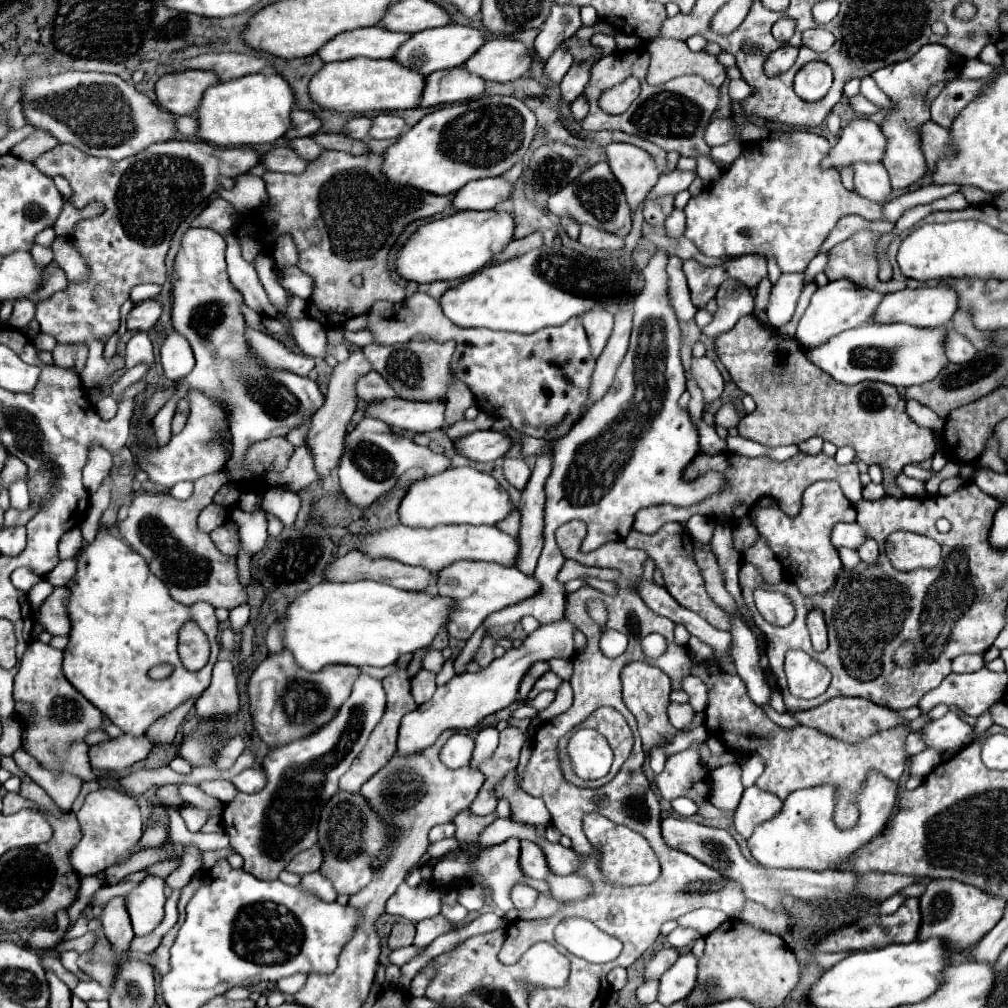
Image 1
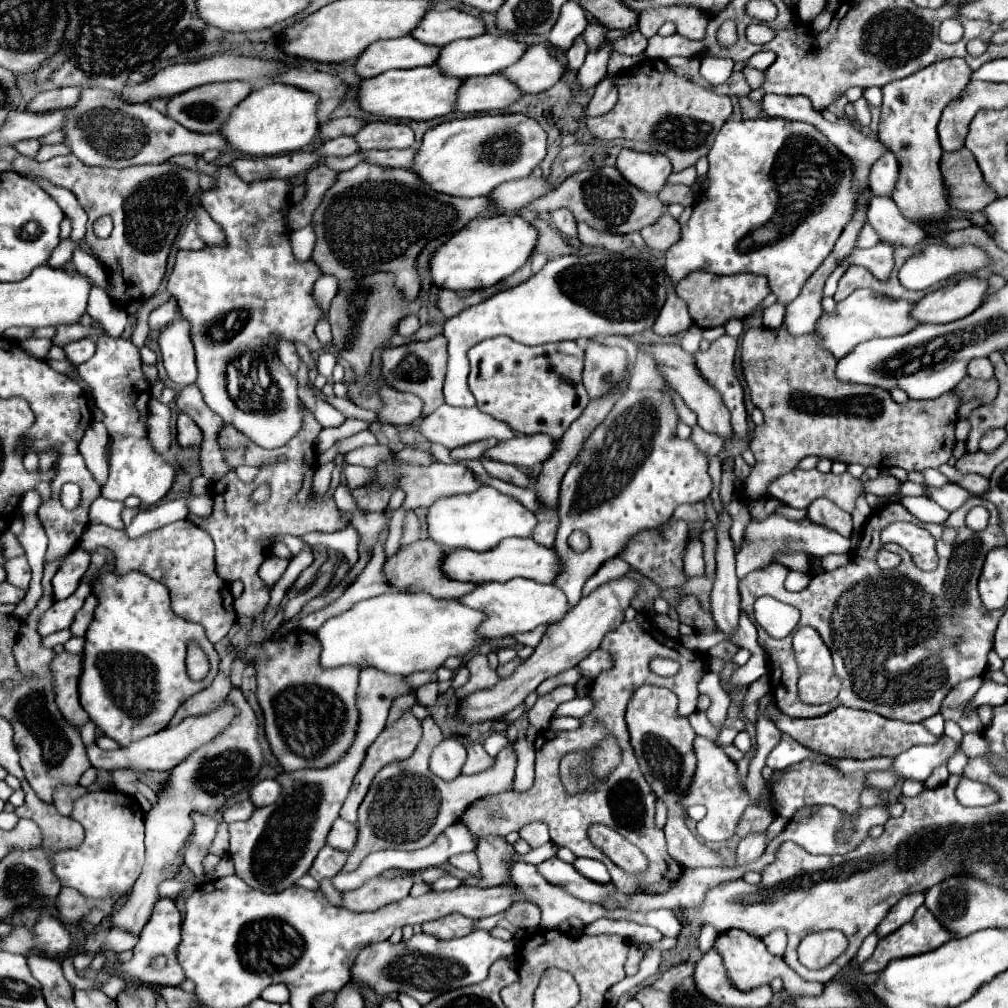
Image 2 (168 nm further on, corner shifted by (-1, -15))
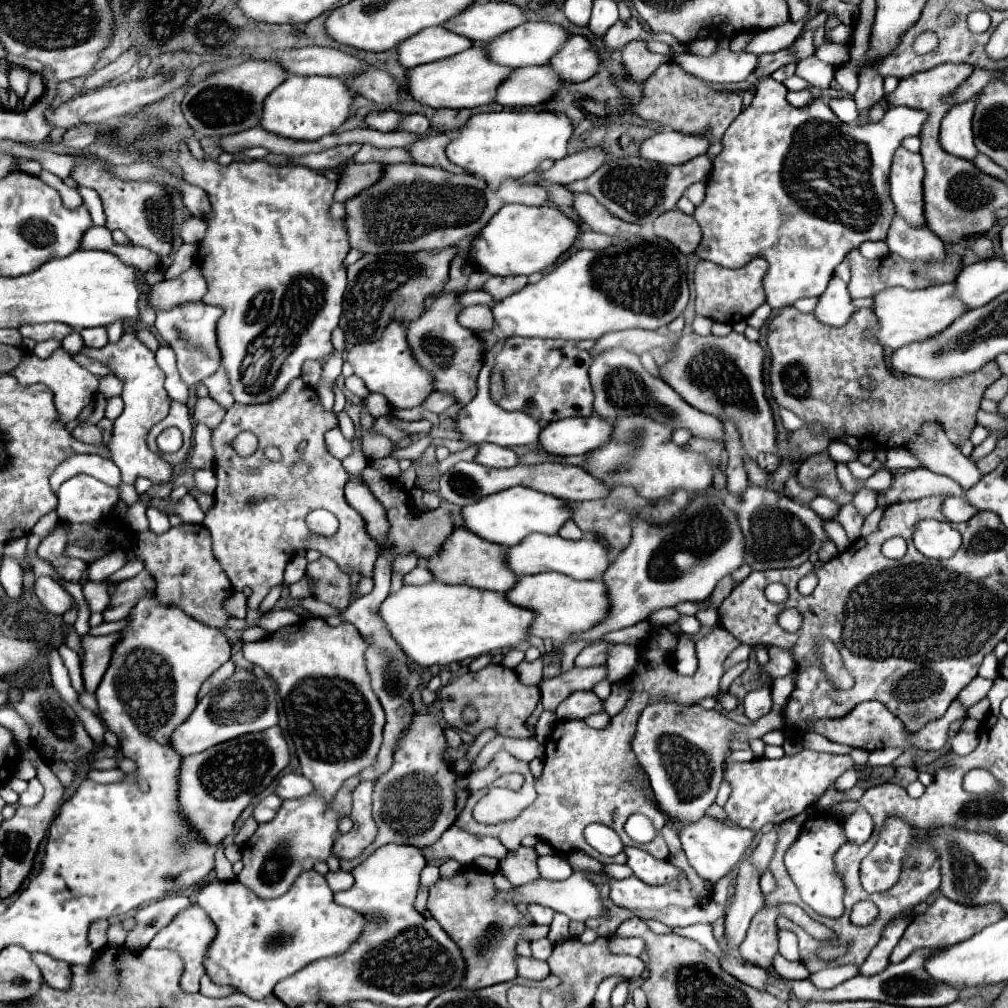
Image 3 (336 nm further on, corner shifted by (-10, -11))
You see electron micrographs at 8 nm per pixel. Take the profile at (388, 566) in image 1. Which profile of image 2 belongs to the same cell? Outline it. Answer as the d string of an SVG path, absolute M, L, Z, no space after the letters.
M417 540L413 544L401 546L397 554L387 558L387 562L383 566L383 574L387 578L387 584L393 590L401 590L401 592L411 592L411 594L425 592L425 594L431 594L435 598L447 598L447 600L459 598L459 596L471 592L475 588L475 584L455 582L455 580L449 580L447 576L443 576L443 572L439 570L441 558L443 558L443 550L439 544L435 544L433 540Z

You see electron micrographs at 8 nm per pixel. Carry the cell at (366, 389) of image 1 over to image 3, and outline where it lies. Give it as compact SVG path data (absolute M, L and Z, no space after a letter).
M432 392L432 394L428 396L428 400L424 402L424 406L426 406L428 410L436 412L436 414L444 412L444 410L450 408L452 404L456 404L456 398L450 396L450 394L444 394L444 392Z

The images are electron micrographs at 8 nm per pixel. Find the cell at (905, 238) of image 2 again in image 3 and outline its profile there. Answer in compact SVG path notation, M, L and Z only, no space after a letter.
M894 216L892 228L886 238L890 252L908 262L944 262L944 242L928 228L912 228L902 216Z

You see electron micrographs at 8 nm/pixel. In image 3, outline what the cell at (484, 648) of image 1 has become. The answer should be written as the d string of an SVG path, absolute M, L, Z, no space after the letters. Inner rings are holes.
M488 664L480 672L466 672L464 676L458 676L448 686L440 688L440 698L442 698L442 716L452 728L460 728L472 736L480 736L486 728L494 728L500 736L534 738L534 734L526 726L526 720L530 718L540 700L540 690L538 686L522 684L516 672L502 664ZM468 704L472 704L478 710L476 724L466 724L462 720L462 710Z

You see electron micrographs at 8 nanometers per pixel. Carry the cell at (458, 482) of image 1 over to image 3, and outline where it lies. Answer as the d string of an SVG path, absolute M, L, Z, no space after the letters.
M514 486L504 492L486 496L484 500L478 500L476 504L470 504L464 508L464 520L466 528L476 532L480 538L496 542L500 546L516 546L520 544L528 534L542 532L542 534L558 534L558 528L566 524L572 518L572 502L560 500L552 494L540 494L526 486Z

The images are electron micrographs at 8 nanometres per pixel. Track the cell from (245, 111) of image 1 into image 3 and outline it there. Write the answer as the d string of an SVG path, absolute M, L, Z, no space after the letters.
M290 76L266 98L262 128L292 140L318 140L348 120L352 102L354 92L336 76Z

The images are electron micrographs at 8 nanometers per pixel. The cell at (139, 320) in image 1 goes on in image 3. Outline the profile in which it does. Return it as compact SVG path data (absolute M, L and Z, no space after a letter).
M192 264L178 278L164 280L156 288L152 288L152 300L160 308L172 308L184 302L202 300L204 292L208 292L208 286L204 276L200 276L200 266Z

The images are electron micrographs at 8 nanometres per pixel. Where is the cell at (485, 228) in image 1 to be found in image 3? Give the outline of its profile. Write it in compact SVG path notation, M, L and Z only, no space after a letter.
M504 206L474 238L470 258L492 276L530 276L542 272L566 254L578 240L580 226L554 206Z

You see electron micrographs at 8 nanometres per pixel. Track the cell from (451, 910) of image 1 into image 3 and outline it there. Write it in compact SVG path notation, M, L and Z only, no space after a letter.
M530 904L528 906L528 916L534 924L550 924L554 912L552 912L552 908L544 908L540 904Z

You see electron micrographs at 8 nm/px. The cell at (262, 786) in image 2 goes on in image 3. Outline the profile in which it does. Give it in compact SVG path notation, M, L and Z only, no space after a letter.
M284 774L278 778L278 786L276 786L276 794L280 798L304 798L312 792L312 784L308 778L304 778L302 774Z

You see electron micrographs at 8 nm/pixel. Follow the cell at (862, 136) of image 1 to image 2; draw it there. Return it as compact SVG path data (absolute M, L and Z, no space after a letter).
M883 154L869 172L869 188L877 196L891 196L895 180L899 174L899 164L893 154Z

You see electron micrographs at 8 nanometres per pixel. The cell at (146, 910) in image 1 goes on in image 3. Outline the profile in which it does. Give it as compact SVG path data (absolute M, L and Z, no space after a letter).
M192 906L192 908L184 910L184 912L180 912L166 928L162 928L154 936L150 946L152 948L168 948L168 950L180 952L180 958L184 960L184 972L180 976L180 988L190 994L190 992L198 992L200 990L200 978L206 972L204 958L206 958L206 952L208 952L208 944L212 944L214 936L216 936L216 926L208 918L208 914L200 906Z

